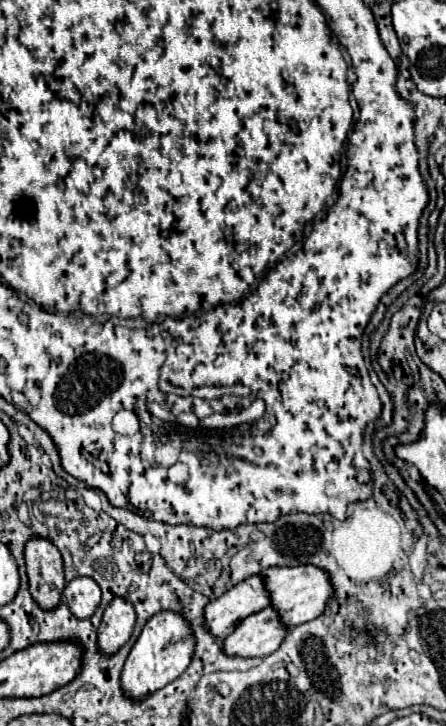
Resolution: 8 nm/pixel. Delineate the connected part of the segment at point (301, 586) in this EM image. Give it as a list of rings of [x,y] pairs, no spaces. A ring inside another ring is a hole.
[[[296,566],[296,568],[268,568],[262,572],[264,588],[270,596],[270,606],[278,610],[280,622],[286,630],[314,620],[326,608],[326,602],[334,596],[334,590],[328,582],[328,574],[316,566]]]

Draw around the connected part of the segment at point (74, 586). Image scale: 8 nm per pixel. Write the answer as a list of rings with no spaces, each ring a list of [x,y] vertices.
[[[80,576],[80,578],[66,584],[62,598],[66,598],[70,612],[76,618],[84,620],[96,612],[96,608],[100,604],[100,588],[92,578]]]

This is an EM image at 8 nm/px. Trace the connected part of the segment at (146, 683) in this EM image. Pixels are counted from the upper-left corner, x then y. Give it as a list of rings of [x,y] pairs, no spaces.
[[[176,612],[156,614],[144,626],[142,634],[132,646],[132,652],[122,668],[120,674],[122,694],[130,700],[142,700],[148,694],[164,688],[176,676],[180,676],[184,668],[188,668],[188,660],[192,660],[192,648],[194,648],[194,636],[188,622],[182,616],[176,616]]]

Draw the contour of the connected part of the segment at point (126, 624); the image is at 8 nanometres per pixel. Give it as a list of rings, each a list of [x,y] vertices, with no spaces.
[[[124,598],[112,600],[98,628],[98,652],[106,656],[116,654],[130,640],[134,622],[136,612],[132,604],[128,604]]]

